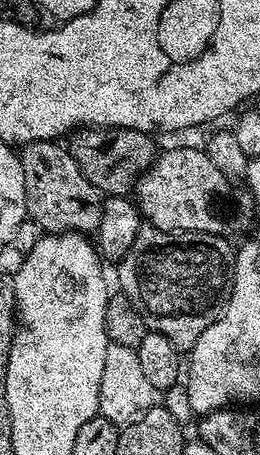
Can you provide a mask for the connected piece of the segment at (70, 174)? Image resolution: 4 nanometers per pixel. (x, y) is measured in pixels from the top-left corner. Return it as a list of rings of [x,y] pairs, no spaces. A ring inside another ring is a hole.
[[[56,141],[28,142],[20,147],[25,209],[28,217],[50,234],[80,232],[92,235],[99,228],[103,195],[97,190],[70,156],[68,149]]]

